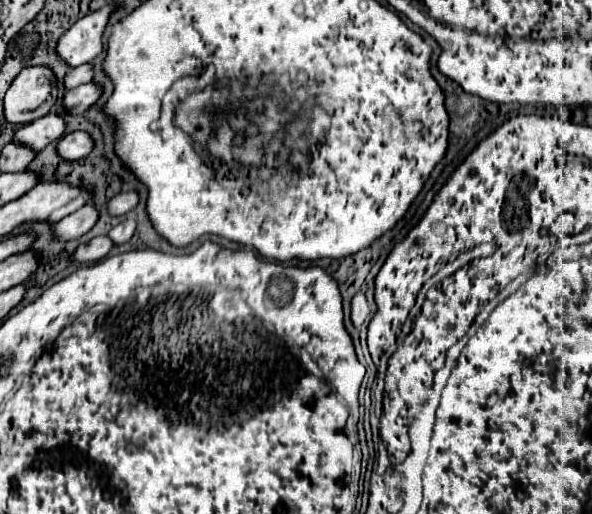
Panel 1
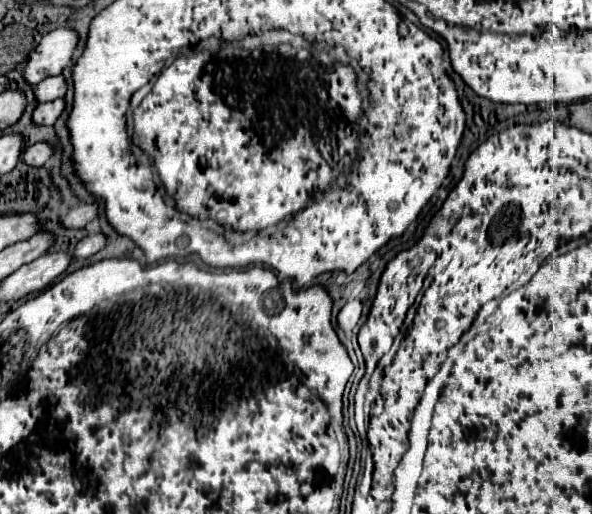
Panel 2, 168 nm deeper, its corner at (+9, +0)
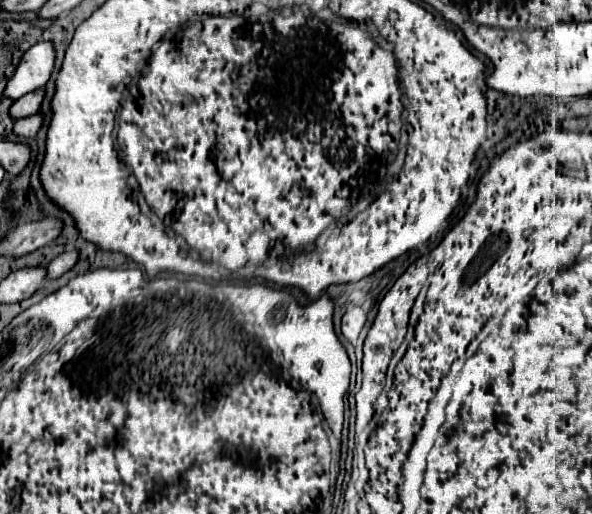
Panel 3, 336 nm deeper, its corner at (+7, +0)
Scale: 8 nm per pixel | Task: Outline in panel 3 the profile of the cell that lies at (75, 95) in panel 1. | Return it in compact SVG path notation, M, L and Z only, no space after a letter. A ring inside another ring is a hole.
M31 115L31 117L23 117L23 119L17 119L13 123L13 133L19 135L19 137L35 137L39 127L41 127L43 119L41 115Z

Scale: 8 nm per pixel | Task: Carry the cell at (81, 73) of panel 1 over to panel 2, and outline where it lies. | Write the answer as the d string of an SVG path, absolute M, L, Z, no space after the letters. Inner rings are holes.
M55 75L55 77L49 77L45 81L41 81L35 89L35 95L39 99L39 103L47 103L47 101L53 101L57 97L63 97L67 93L67 83L65 83L65 77L63 75Z

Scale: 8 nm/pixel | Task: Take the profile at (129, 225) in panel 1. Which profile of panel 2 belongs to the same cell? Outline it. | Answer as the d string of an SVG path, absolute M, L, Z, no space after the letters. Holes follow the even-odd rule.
M103 233L87 235L87 237L83 237L83 239L77 243L77 247L75 247L75 251L73 251L73 257L75 257L75 259L91 257L91 255L97 253L101 247L105 247L105 243L107 243L107 237L105 237Z

